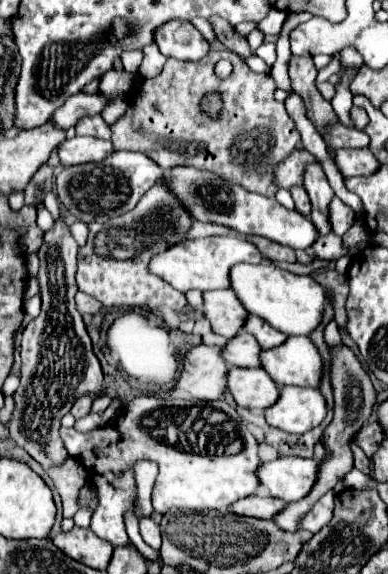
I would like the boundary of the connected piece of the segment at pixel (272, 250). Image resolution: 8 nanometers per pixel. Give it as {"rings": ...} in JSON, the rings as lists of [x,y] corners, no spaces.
{"rings":[[[244,236],[244,240],[252,242],[262,252],[264,258],[280,260],[280,262],[296,262],[294,250],[286,248],[286,246],[280,246],[274,240],[268,240],[268,238],[262,238],[262,236]]]}

